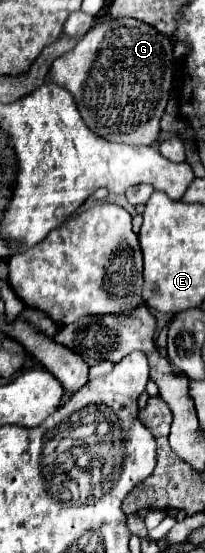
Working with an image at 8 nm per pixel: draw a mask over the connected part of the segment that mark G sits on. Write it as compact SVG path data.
M110 19L92 27L72 51L52 63L50 81L70 91L82 121L102 139L128 145L154 145L160 133L160 117L168 103L168 91L172 89L174 67L172 41L166 35L136 19Z

